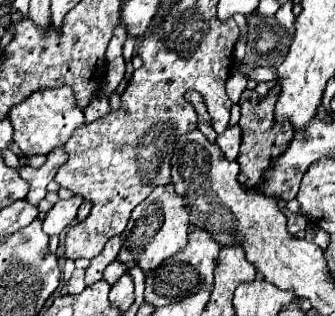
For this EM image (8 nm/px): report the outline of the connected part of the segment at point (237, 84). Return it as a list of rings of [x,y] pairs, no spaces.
[[[238,66],[238,68],[232,72],[232,76],[228,78],[228,84],[226,84],[226,92],[228,92],[228,96],[230,96],[230,100],[232,100],[234,104],[238,102],[240,94],[246,90],[246,82],[248,82],[246,70],[244,70],[244,66]]]

